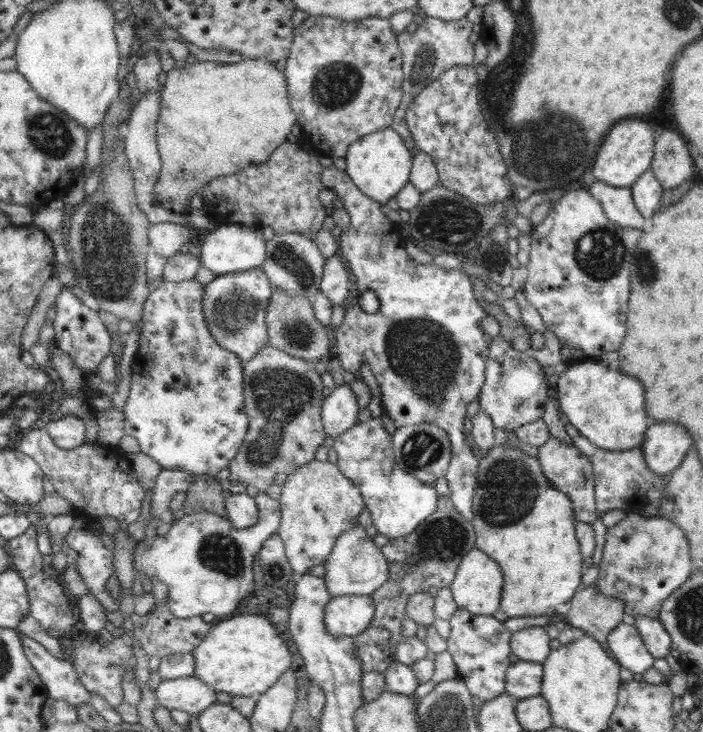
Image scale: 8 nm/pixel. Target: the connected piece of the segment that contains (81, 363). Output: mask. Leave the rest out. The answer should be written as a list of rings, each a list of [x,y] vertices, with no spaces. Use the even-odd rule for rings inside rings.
[[[63,286],[56,303],[56,317],[53,322],[56,346],[65,352],[74,364],[82,370],[82,372],[92,373],[97,372],[98,365],[110,353],[110,346],[112,346],[112,336],[106,329],[102,320],[98,317],[98,312],[90,309],[82,301],[76,297],[68,289]]]

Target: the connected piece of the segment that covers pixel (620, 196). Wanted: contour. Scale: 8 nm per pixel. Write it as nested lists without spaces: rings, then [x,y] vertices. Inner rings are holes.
[[[594,182],[590,194],[602,203],[606,217],[613,223],[636,229],[647,229],[649,220],[644,218],[634,205],[630,187],[617,187],[605,182]]]

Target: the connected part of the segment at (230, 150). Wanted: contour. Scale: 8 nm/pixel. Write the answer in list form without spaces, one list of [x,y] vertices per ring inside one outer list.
[[[243,58],[240,62],[234,64],[223,64],[216,62],[200,62],[196,60],[194,63],[186,64],[184,68],[174,67],[166,72],[166,80],[163,84],[163,92],[161,93],[161,103],[159,104],[159,114],[157,126],[157,148],[161,158],[161,170],[156,182],[156,192],[154,192],[153,204],[162,206],[168,213],[187,212],[190,210],[190,198],[198,193],[198,189],[202,185],[206,185],[206,181],[214,179],[218,176],[233,175],[238,171],[244,170],[246,167],[254,163],[264,162],[274,149],[278,148],[284,141],[286,136],[292,132],[292,126],[296,124],[296,114],[290,107],[290,98],[288,95],[288,85],[284,73],[276,69],[273,62],[264,59],[248,59]]]

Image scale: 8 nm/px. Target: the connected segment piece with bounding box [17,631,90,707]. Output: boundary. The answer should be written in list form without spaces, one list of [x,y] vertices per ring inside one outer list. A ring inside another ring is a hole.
[[[17,633],[22,640],[26,658],[40,675],[48,696],[54,700],[65,700],[74,707],[90,702],[90,692],[80,682],[71,663],[67,660],[58,660],[26,633]]]

